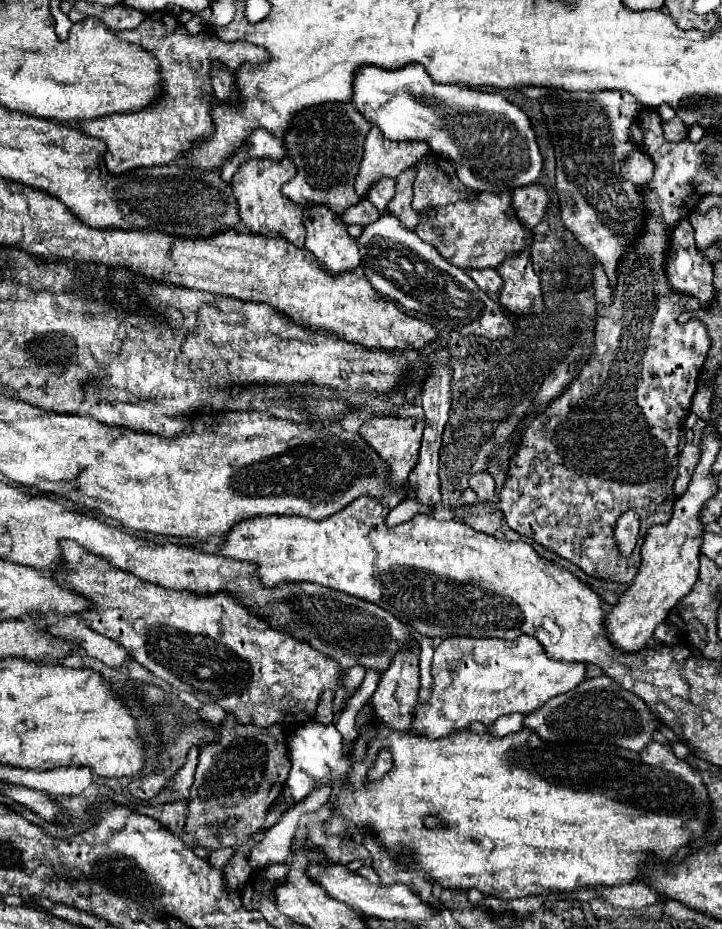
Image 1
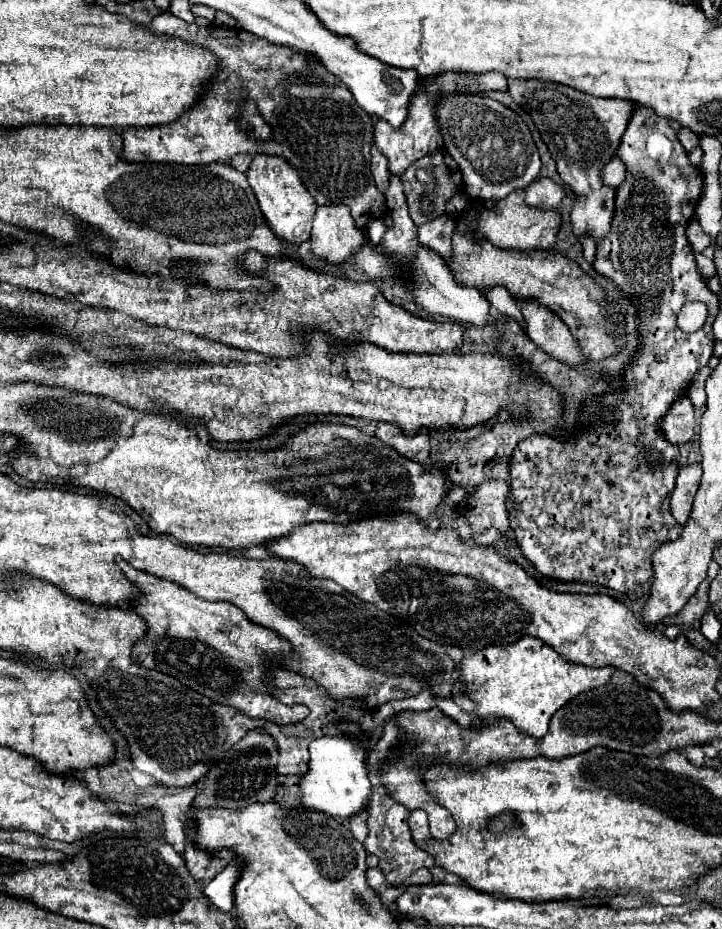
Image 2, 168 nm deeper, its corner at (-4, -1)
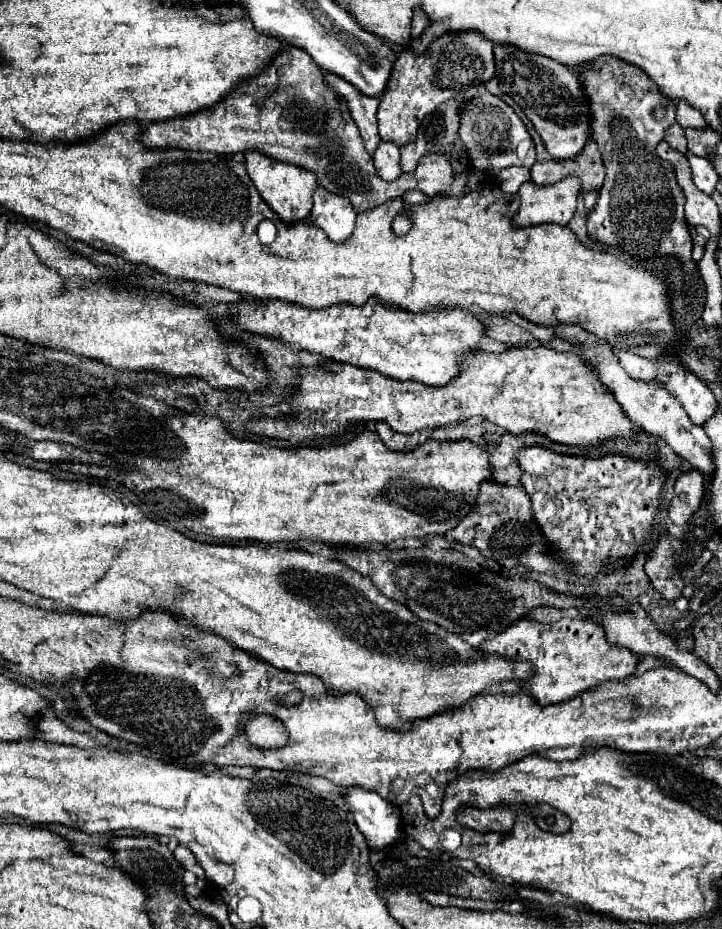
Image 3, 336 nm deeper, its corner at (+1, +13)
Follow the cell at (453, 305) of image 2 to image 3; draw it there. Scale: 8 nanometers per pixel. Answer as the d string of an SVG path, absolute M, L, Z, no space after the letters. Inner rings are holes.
M381 140L381 146L377 146L377 150L373 154L373 160L375 160L377 174L383 180L399 178L399 174L401 174L401 168L399 168L399 148L393 142L383 142Z

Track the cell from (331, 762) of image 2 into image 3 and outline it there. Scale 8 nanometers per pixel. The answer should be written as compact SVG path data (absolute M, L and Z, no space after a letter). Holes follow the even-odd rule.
M349 788L345 802L355 816L355 824L373 850L383 850L401 838L401 812L379 794Z

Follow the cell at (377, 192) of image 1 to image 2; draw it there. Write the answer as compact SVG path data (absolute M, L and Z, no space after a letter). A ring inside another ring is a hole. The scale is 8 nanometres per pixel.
M372 146L372 164L370 164L370 170L372 170L372 176L374 176L376 188L382 194L386 194L386 186L390 186L390 172L388 172L388 166L386 166L386 158L378 152L376 146Z

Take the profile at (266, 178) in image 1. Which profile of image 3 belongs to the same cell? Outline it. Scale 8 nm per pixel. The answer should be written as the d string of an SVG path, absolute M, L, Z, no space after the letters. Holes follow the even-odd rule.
M249 150L245 152L245 166L247 166L247 174L253 180L255 188L259 190L261 198L269 204L269 208L279 216L279 220L291 224L291 222L301 222L309 216L311 212L311 196L317 188L317 178L313 172L305 170L305 168L297 168L293 164L285 164L285 162L277 162L271 160L269 156L257 152L257 150Z

